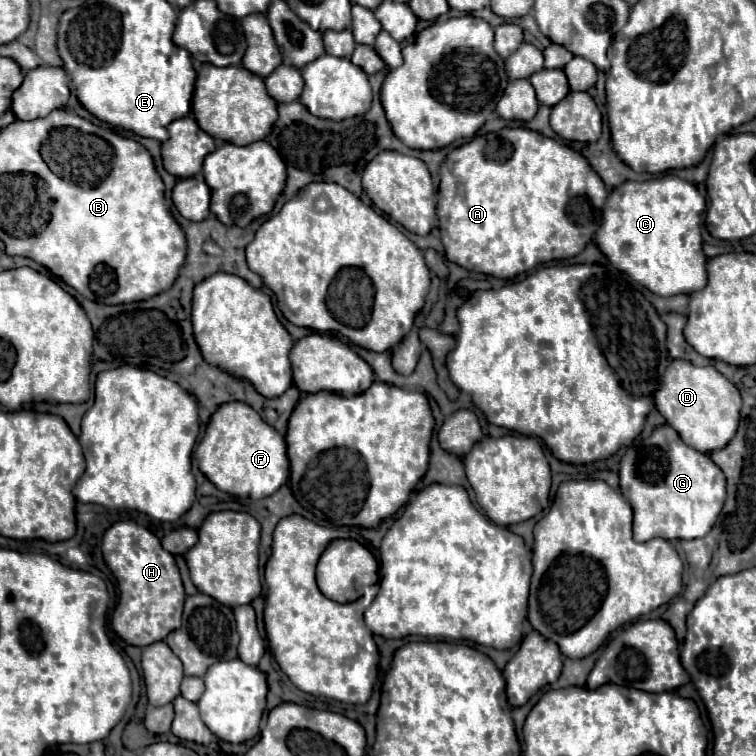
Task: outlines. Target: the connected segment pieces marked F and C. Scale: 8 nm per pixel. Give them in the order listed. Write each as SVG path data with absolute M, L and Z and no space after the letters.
M239 400L221 404L211 416L203 438L197 444L196 441L191 450L191 472L197 468L219 490L231 496L259 500L271 496L289 478L285 438L249 404Z
M661 176L647 182L623 182L613 188L605 206L603 206L603 224L595 234L595 244L609 258L609 262L629 274L635 282L645 286L657 296L675 296L675 294L691 294L695 290L703 290L707 284L705 270L705 254L701 248L701 216L705 210L705 198L699 190L677 176Z

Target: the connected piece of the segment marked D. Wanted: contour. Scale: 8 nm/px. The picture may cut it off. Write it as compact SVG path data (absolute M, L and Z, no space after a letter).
M673 360L663 378L663 386L655 392L655 406L673 426L685 444L699 452L713 452L723 448L737 432L741 394L717 368L693 366L687 360Z

